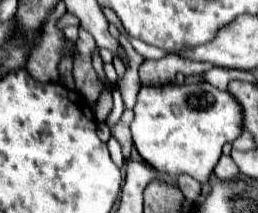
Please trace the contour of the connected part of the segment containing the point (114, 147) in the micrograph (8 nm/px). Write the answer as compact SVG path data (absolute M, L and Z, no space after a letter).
M111 134L109 138L109 142L107 142L107 146L109 146L109 152L111 152L111 158L119 164L119 168L121 169L124 164L124 157L121 151L121 146L117 140L115 140L115 136Z

